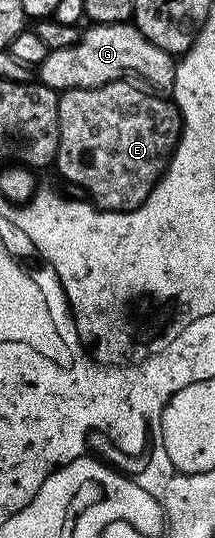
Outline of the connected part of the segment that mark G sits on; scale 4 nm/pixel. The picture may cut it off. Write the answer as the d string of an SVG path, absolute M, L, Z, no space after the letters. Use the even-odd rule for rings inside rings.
M122 21L108 25L92 24L87 28L82 30L79 41L71 46L48 52L44 61L37 66L37 77L42 84L62 91L101 87L105 83L124 79L138 79L144 86L154 87L159 91L174 90L176 58L161 51L161 47L149 43L149 39L141 35L134 23Z

